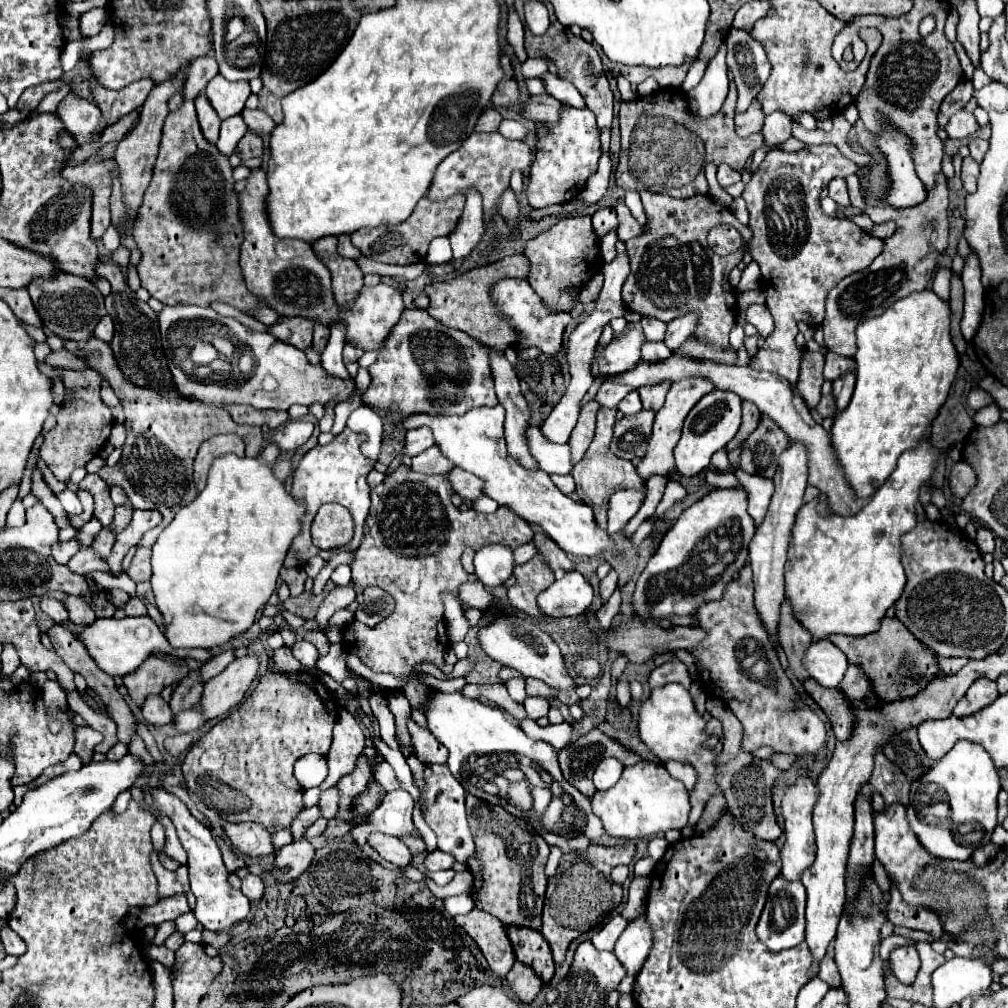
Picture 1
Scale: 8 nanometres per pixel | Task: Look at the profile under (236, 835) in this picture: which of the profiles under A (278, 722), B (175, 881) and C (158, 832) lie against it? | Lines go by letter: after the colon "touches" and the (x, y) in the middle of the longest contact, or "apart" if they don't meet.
A: touches (251, 820)
B: apart
C: apart

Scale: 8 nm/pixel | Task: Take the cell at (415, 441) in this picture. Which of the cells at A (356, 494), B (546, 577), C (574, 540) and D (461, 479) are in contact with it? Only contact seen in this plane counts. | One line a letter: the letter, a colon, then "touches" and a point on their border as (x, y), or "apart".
A: apart
B: apart
C: touches (428, 428)
D: apart

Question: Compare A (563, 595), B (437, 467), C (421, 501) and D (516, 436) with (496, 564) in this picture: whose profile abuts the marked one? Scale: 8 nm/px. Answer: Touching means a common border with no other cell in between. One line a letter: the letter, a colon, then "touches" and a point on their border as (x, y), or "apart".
A: apart
B: apart
C: touches (496, 543)
D: apart

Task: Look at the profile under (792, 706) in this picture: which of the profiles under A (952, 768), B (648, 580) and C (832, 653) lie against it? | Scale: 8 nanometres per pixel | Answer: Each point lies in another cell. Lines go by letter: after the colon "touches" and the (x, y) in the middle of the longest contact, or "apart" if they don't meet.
A: apart
B: touches (723, 591)
C: apart

